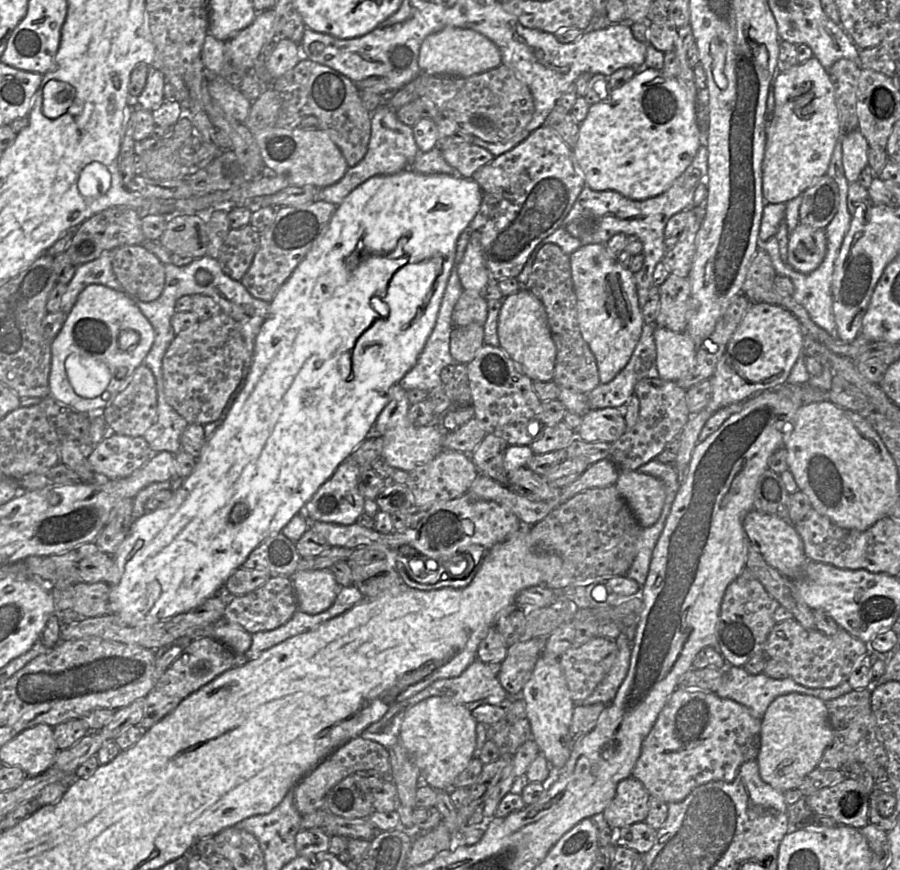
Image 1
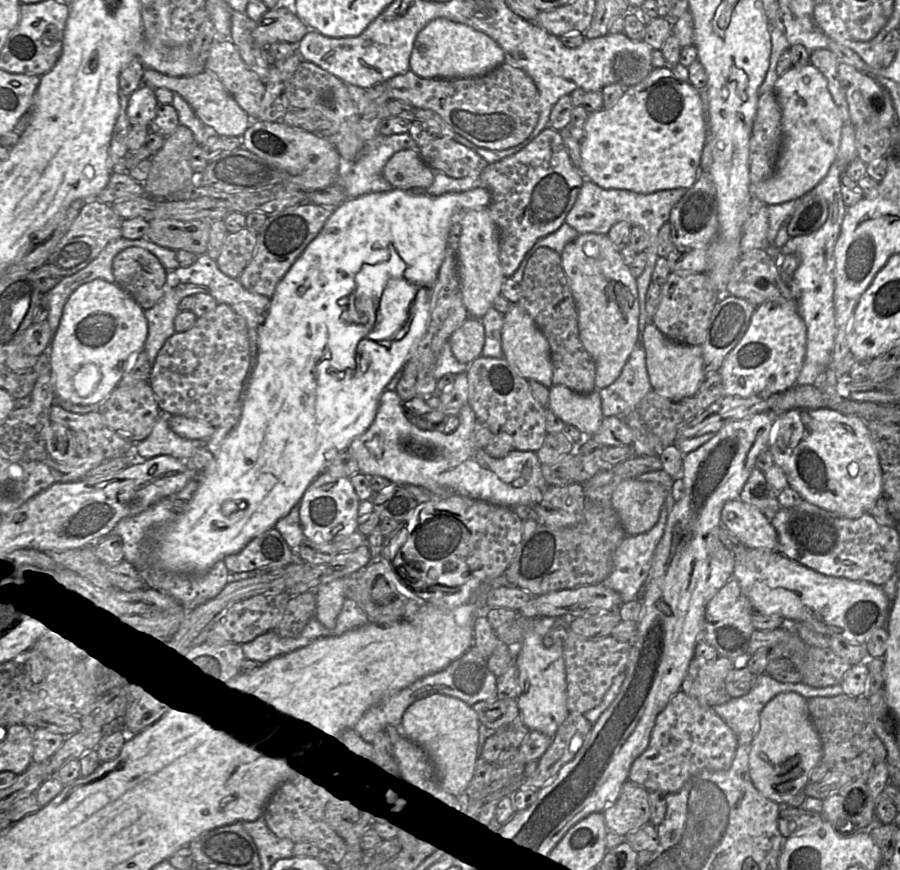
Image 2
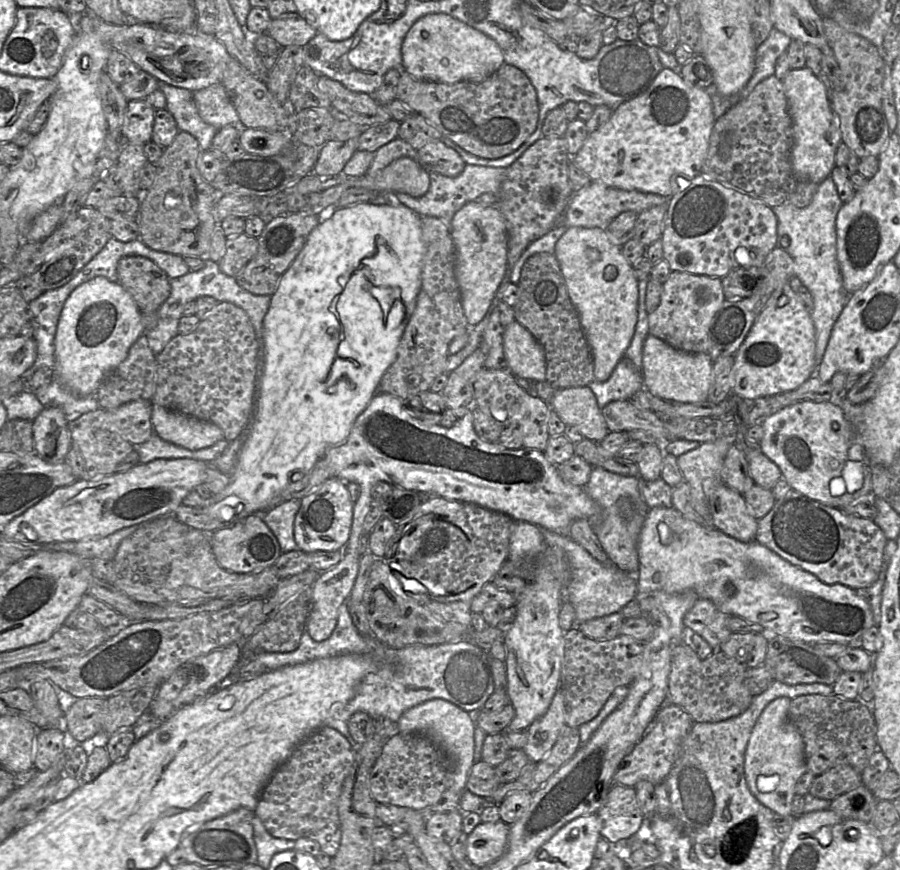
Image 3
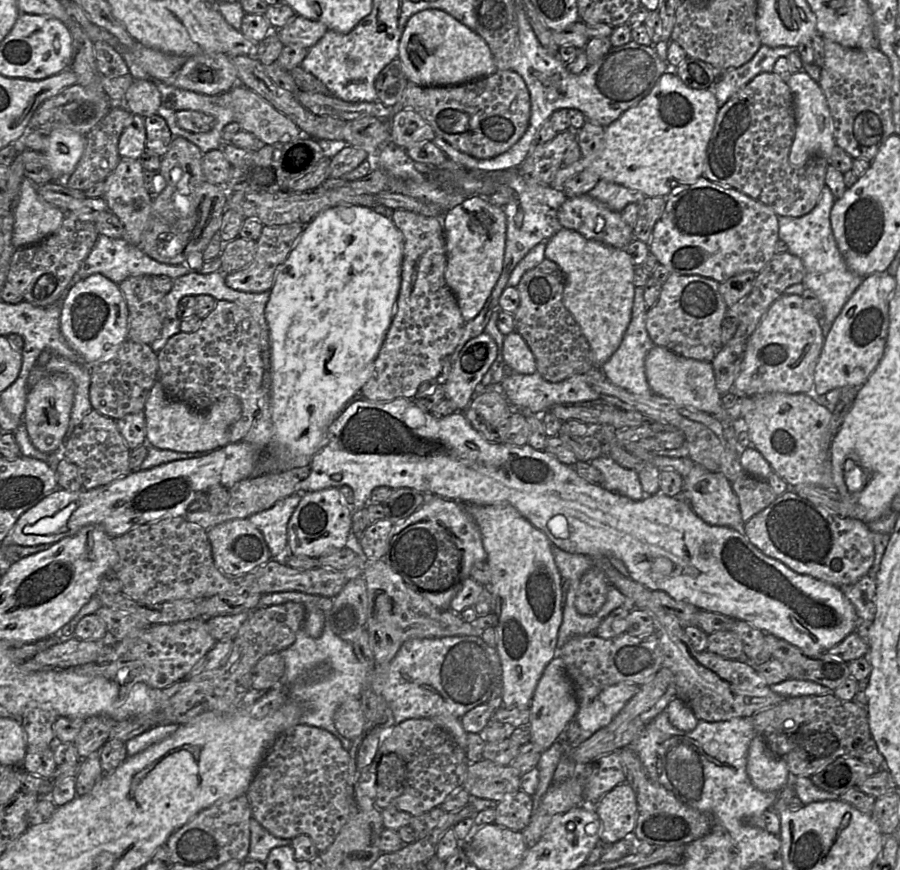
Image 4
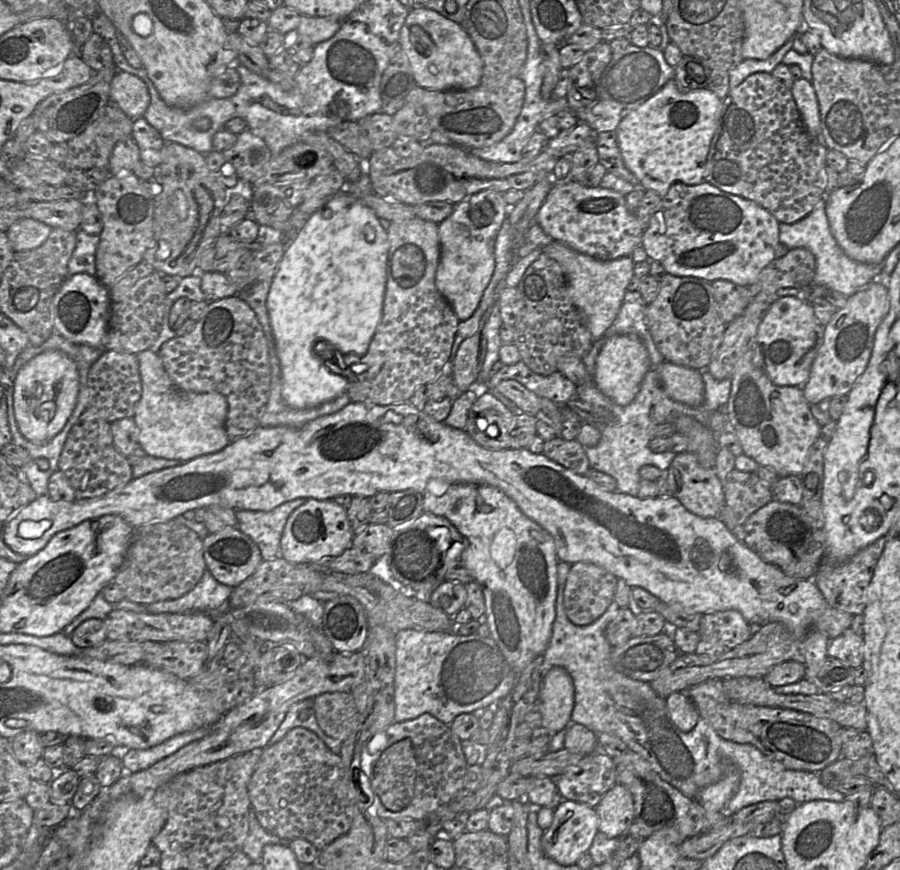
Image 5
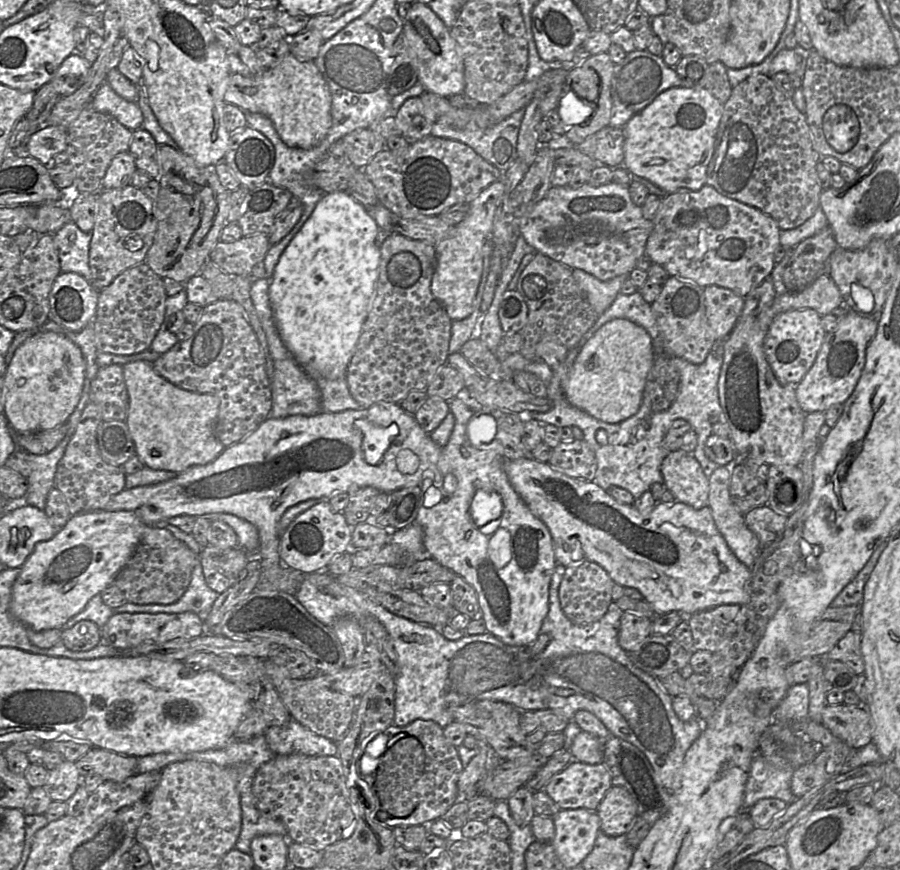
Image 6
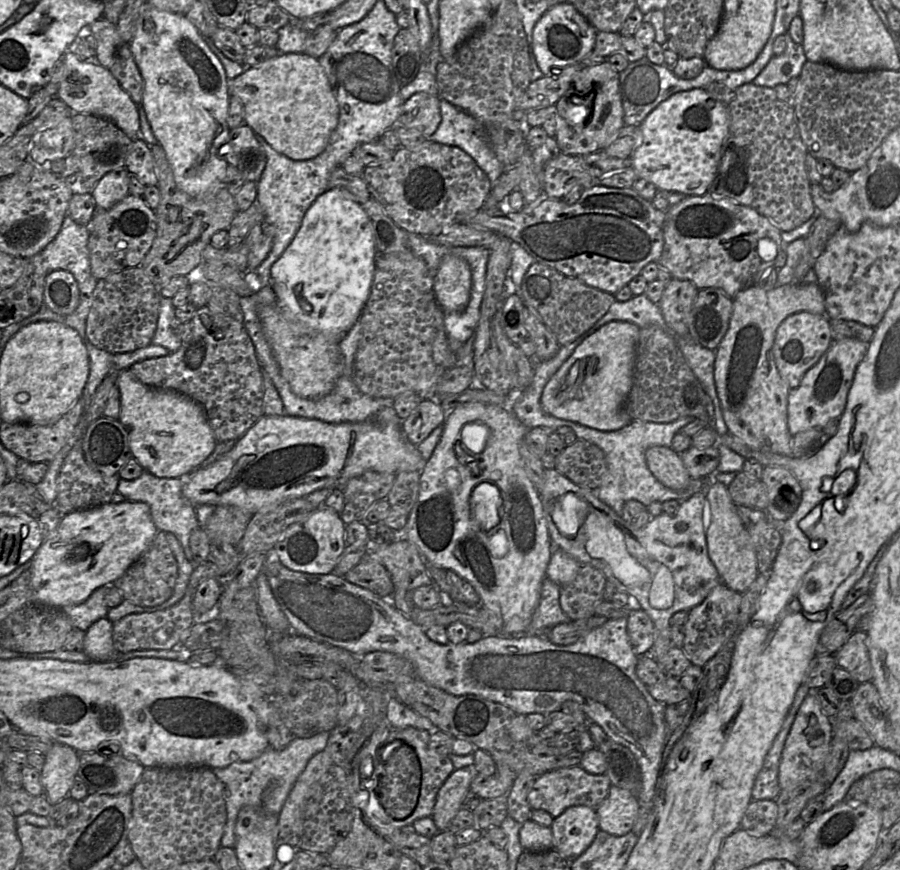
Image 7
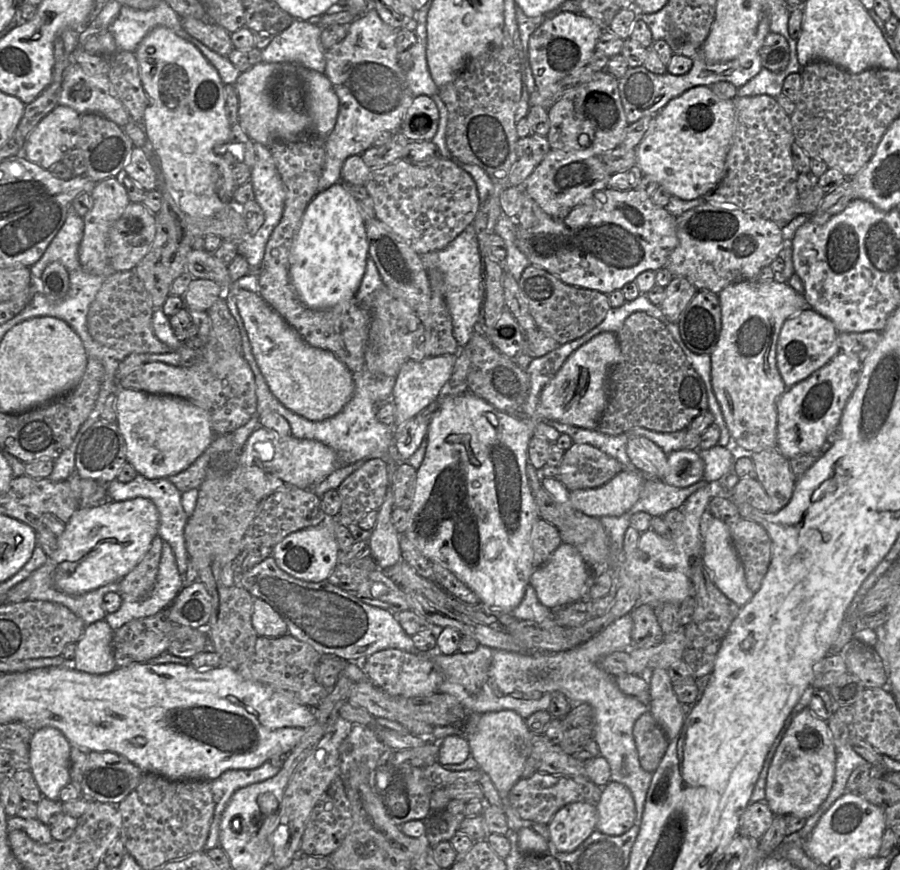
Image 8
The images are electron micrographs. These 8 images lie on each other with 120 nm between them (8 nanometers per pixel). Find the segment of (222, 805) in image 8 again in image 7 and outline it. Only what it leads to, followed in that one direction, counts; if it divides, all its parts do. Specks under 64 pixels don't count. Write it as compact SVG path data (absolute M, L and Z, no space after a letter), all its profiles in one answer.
M321 732L309 738L294 738L283 750L268 747L259 757L251 761L238 761L225 768L210 768L226 787L225 803L227 820L221 838L221 846L234 848L235 824L241 808L248 806L255 810L279 815L283 804L308 761L327 746L330 732Z

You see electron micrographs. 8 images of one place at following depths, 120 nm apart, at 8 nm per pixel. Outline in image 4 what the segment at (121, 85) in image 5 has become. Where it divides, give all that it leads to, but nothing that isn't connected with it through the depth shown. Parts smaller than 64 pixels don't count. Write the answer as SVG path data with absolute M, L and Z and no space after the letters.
M134 79L125 93L123 105L131 113L148 117L157 113L161 96L157 87L148 80Z

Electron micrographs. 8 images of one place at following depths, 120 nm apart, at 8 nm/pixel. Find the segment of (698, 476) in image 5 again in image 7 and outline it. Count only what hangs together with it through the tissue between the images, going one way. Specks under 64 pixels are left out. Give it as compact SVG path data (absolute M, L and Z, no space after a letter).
M652 446L645 452L645 460L650 472L665 487L684 490L692 479L681 459L671 447Z

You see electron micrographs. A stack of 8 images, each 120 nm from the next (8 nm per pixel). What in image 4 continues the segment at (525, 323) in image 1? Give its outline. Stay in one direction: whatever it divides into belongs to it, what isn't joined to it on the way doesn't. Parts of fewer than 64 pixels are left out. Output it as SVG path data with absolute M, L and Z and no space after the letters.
M516 331L504 337L503 358L516 373L534 374L537 372L536 360L531 349Z

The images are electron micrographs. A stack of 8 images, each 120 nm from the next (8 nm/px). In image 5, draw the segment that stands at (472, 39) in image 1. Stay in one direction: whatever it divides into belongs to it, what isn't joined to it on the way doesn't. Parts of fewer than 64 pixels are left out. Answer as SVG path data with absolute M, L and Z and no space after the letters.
M422 6L410 9L400 32L400 48L407 55L416 85L437 91L468 90L480 85L483 61L462 26Z

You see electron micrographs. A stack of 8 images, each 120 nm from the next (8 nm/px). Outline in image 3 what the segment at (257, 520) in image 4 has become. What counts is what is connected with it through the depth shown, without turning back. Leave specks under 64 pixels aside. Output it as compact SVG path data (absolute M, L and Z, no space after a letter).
M294 498L262 513L262 520L277 538L282 553L298 549L294 539L294 520L300 506L301 499Z

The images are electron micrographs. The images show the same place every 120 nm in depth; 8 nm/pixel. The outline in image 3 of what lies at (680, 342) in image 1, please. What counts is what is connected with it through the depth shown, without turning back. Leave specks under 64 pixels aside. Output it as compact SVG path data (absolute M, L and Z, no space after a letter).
M648 334L642 352L644 388L669 402L705 403L712 383L713 361L707 353L687 353Z

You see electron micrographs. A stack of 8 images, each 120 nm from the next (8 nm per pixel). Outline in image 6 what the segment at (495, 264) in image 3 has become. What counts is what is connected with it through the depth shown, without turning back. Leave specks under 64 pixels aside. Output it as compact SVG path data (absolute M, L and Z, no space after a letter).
M501 180L485 188L469 203L464 220L451 226L448 236L435 246L436 265L431 292L452 321L465 319L473 312L483 270L482 249L486 239L491 238L495 212L503 193L504 184Z

